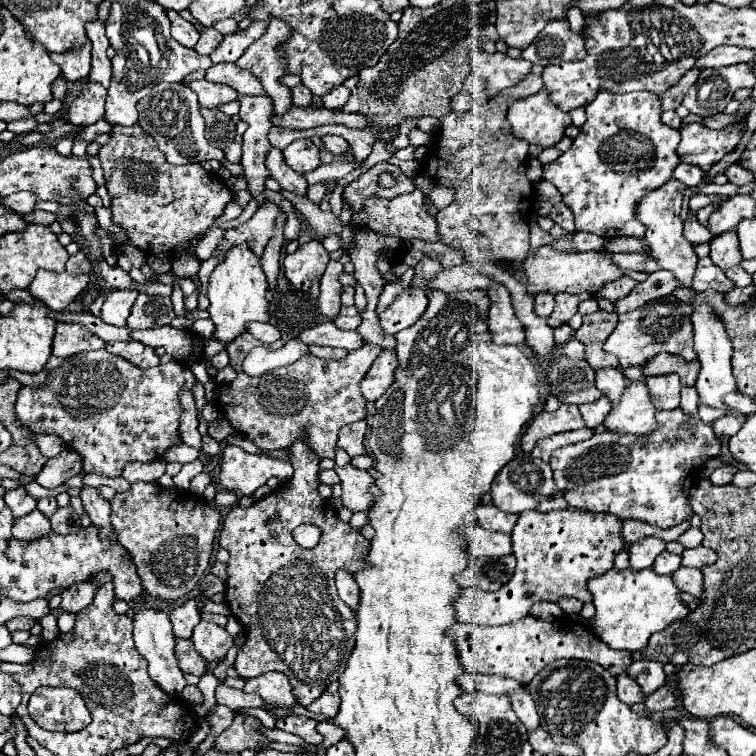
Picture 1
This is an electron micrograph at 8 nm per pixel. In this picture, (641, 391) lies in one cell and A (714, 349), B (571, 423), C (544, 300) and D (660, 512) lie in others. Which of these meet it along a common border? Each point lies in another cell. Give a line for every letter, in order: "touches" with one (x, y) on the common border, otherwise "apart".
A: apart
B: apart
C: apart
D: touches (621, 432)

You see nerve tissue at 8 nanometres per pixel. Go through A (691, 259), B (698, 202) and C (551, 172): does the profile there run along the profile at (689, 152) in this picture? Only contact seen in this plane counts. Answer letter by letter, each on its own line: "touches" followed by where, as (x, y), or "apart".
A: apart
B: apart
C: touches (677, 146)

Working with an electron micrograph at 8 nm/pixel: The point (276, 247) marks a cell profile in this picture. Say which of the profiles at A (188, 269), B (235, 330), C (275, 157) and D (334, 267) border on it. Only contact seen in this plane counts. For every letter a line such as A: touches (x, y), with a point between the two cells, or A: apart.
A: apart
B: touches (263, 271)
C: apart
D: apart

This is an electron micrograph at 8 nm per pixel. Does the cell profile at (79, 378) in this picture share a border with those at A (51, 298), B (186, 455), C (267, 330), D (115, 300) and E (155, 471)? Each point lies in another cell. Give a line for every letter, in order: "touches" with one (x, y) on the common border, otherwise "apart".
A: apart
B: touches (171, 447)
C: apart
D: apart
E: touches (139, 461)

